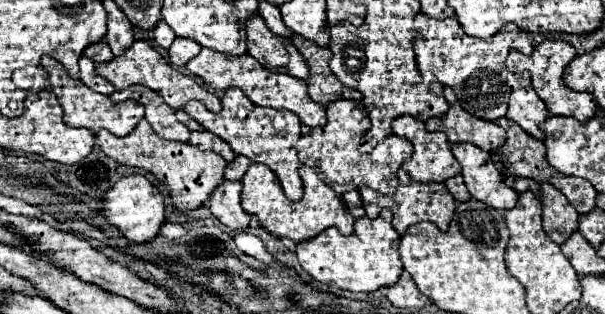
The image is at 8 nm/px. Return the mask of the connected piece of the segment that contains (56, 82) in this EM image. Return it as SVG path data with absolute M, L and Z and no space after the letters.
M45 56L41 58L41 66L45 68L45 72L49 74L49 80L51 80L51 90L55 92L55 96L59 98L59 104L63 108L63 120L69 124L69 126L77 126L77 128L87 128L91 130L93 134L99 132L101 128L109 130L111 134L115 136L125 136L129 134L137 124L139 120L143 118L143 106L139 102L133 102L133 100L125 100L125 102L119 102L119 104L113 104L107 96L103 94L97 94L95 90L87 88L83 82L79 80L73 80L67 70L61 66L61 62L57 62L55 58L51 56Z

